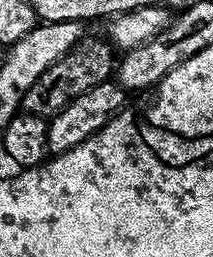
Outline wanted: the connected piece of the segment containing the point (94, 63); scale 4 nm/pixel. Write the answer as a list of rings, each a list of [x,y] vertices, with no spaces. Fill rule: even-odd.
[[[84,36],[65,56],[52,63],[38,77],[37,83],[29,87],[29,91],[25,91],[22,112],[48,119],[56,117],[66,105],[77,99],[77,95],[81,95],[81,91],[89,91],[89,87],[97,87],[97,83],[108,80],[116,64],[117,57],[110,40],[103,38],[102,41],[99,37]]]

